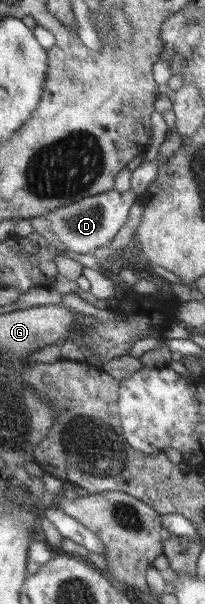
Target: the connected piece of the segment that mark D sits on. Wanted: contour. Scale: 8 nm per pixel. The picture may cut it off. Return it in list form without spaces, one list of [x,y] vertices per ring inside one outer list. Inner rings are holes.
[[[132,189],[121,194],[117,191],[108,191],[105,194],[86,197],[81,201],[54,208],[35,218],[47,220],[47,230],[51,232],[51,236],[55,236],[69,250],[81,254],[93,254],[96,249],[109,246],[121,227],[126,224],[129,208],[137,202],[135,195]]]

